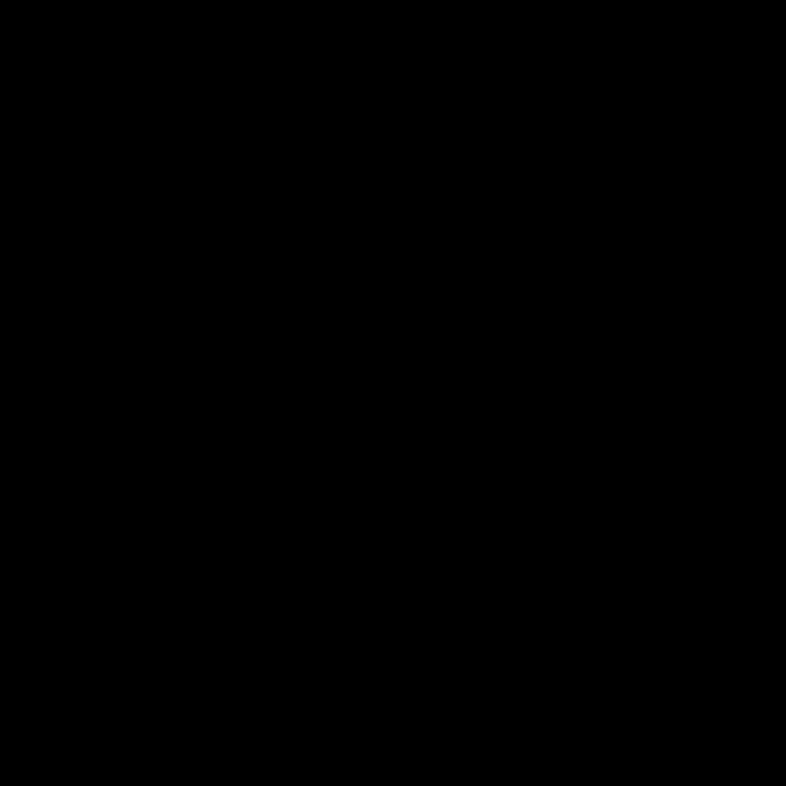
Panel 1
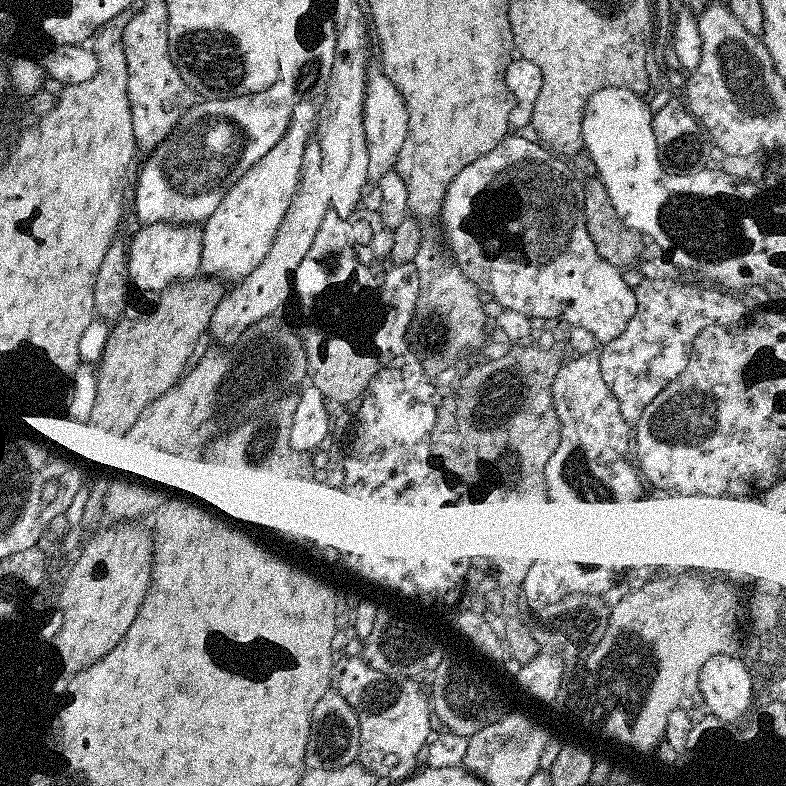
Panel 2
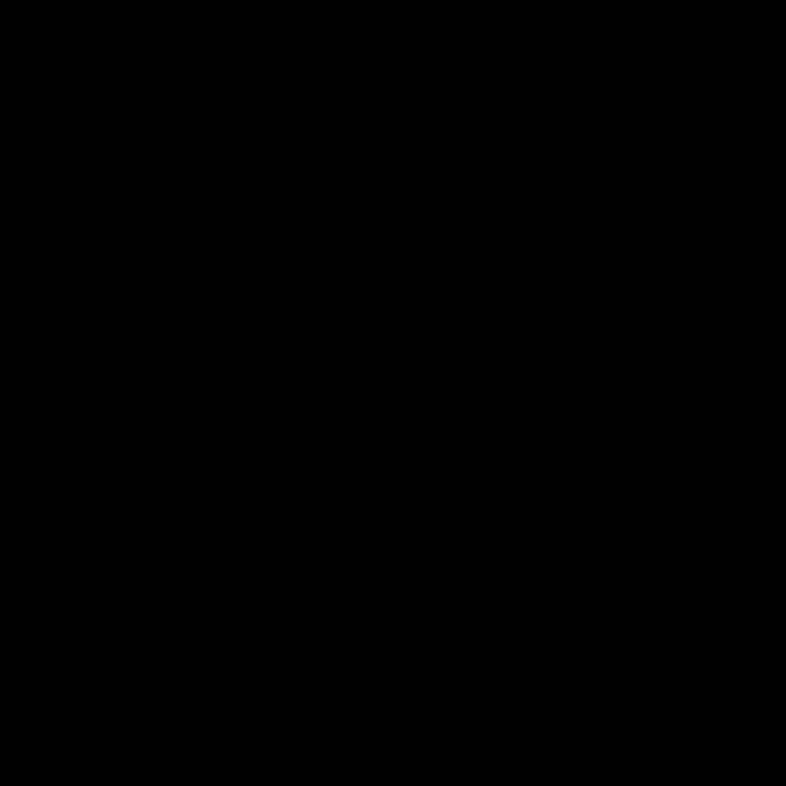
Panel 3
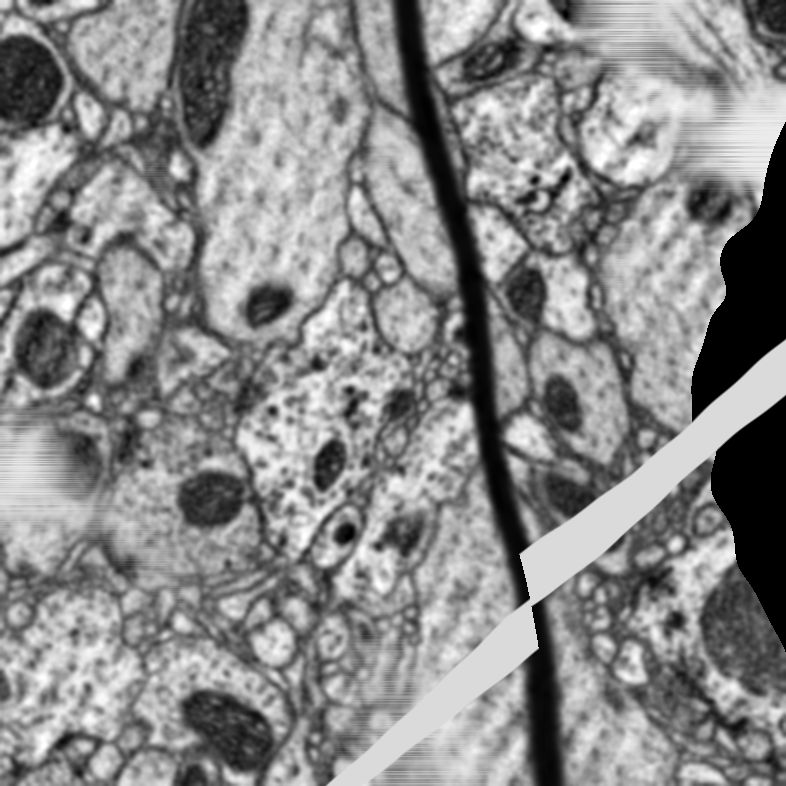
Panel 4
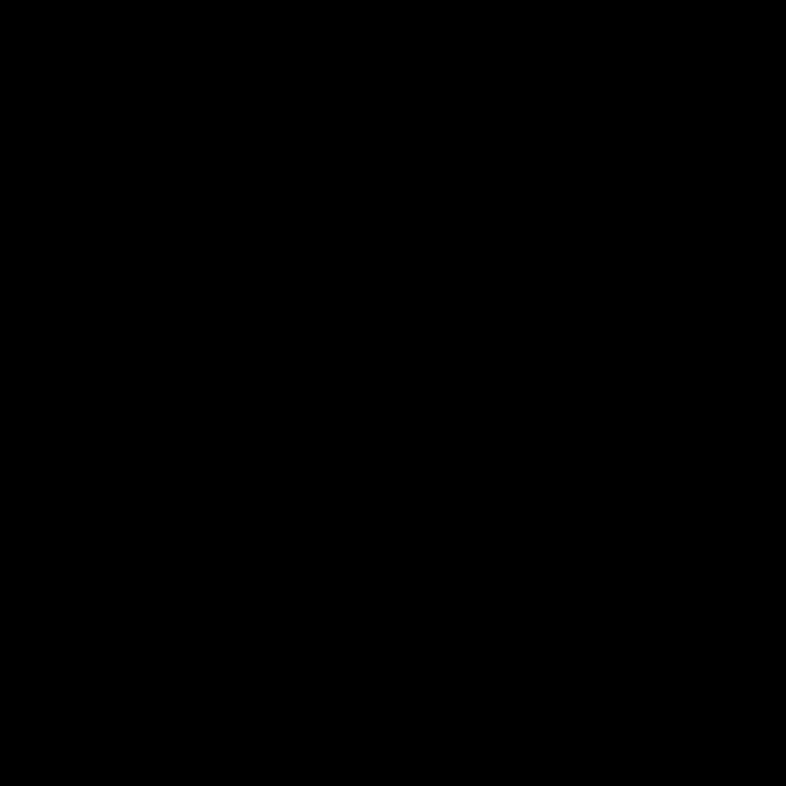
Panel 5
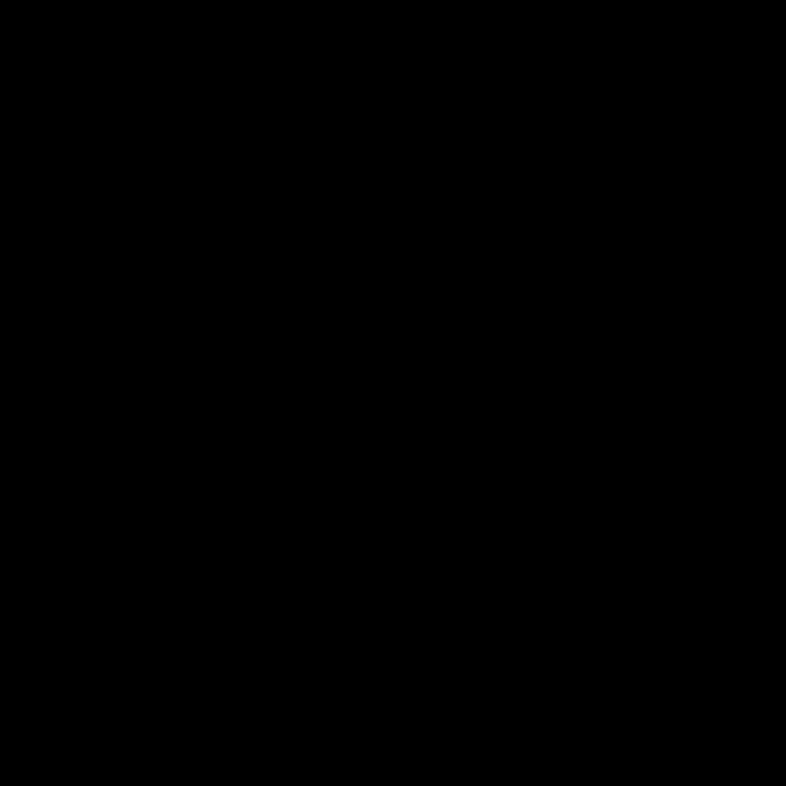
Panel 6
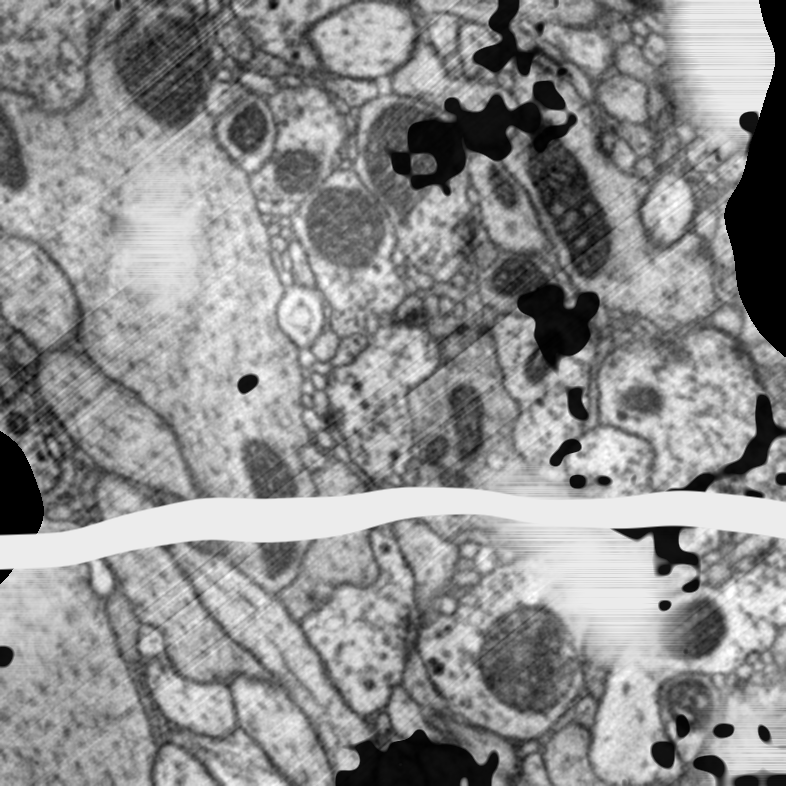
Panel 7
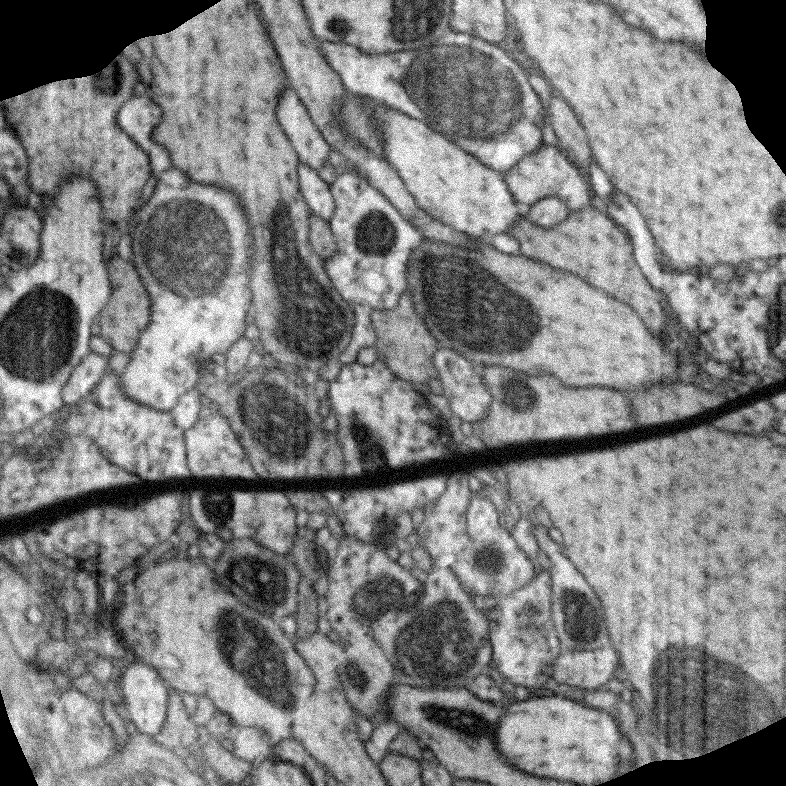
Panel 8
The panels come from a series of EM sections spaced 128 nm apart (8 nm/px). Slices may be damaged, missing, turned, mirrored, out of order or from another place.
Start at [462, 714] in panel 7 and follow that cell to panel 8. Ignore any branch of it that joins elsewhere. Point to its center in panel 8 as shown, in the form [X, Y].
[193, 245]

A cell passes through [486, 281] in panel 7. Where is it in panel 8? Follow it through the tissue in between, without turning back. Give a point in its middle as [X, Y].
[262, 579]

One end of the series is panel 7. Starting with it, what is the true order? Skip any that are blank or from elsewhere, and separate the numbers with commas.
7, 2, 8, 4

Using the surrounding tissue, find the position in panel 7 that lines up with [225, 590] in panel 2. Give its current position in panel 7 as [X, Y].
[172, 298]

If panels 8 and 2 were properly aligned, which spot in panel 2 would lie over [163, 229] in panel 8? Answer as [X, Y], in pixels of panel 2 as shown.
[551, 186]

